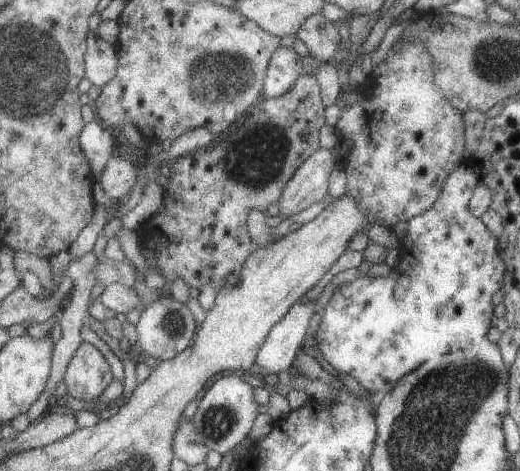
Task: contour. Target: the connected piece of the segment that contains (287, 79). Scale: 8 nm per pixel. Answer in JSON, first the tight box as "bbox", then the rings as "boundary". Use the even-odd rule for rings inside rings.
{"bbox":[261,47,322,99],"boundary":[[[279,47],[266,65],[261,97],[268,99],[283,95],[300,77],[314,75],[320,65],[322,63],[314,57],[300,57],[292,47]]]}

